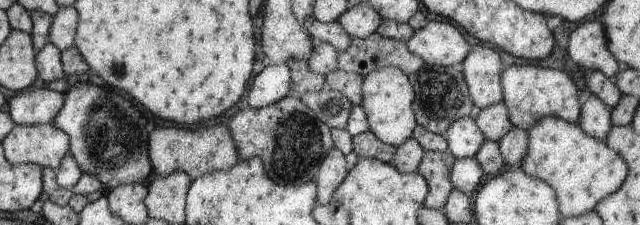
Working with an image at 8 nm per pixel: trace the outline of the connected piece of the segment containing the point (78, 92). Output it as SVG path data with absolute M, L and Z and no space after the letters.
M77 82L65 92L64 106L52 123L69 135L71 145L68 154L75 158L83 174L94 176L105 188L110 190L127 183L143 183L145 178L151 176L152 161L147 156L147 118L121 93L91 83Z

